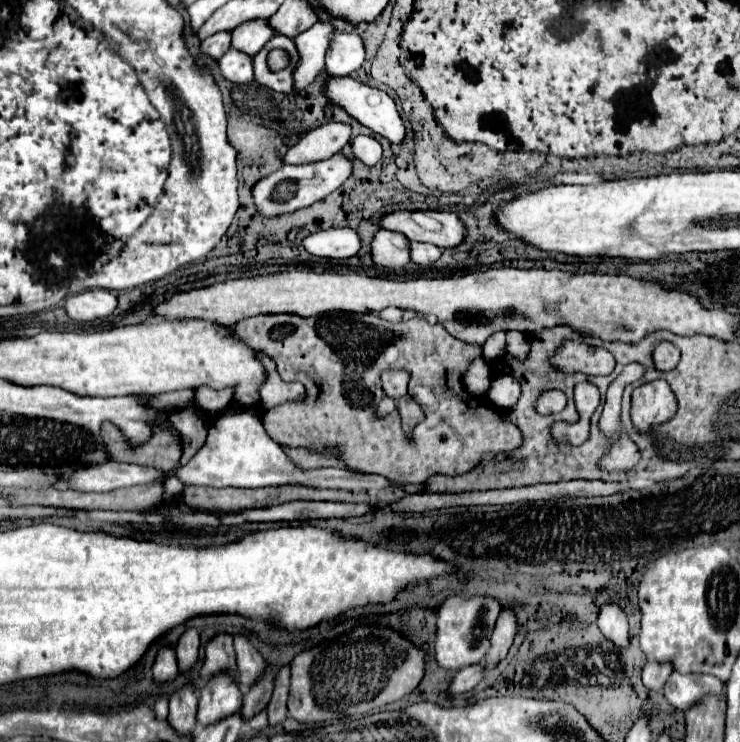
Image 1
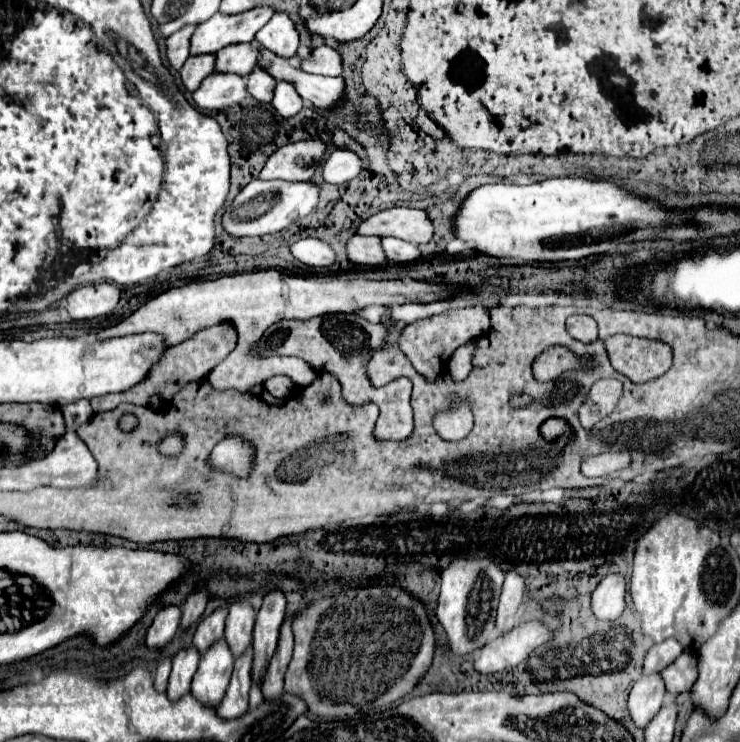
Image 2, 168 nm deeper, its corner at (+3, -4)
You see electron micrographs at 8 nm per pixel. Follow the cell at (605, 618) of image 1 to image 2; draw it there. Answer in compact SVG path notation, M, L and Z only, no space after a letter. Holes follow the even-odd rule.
M623 573L605 575L597 589L593 591L591 605L597 617L601 619L617 619L625 609L625 577Z

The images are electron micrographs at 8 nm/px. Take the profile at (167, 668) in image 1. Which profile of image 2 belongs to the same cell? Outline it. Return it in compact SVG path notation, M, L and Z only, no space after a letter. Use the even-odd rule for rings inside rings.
M167 605L161 611L157 611L157 617L153 619L153 625L147 631L147 645L153 649L165 647L177 633L179 621L181 621L181 607L177 605Z

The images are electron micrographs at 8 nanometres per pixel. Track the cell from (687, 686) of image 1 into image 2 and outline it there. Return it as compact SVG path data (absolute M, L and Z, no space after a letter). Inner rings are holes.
M687 651L681 653L679 659L675 659L673 665L665 667L661 675L665 679L665 687L669 693L679 695L683 691L689 691L697 681L697 657L689 655Z

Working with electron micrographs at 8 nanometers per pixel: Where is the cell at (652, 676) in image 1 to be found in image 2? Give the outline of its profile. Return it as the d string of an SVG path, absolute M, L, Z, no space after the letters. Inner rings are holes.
M667 639L665 643L653 645L645 655L645 665L643 665L645 675L653 671L661 671L669 663L673 663L673 659L677 659L681 653L683 653L683 647L681 643L677 643L677 639Z

